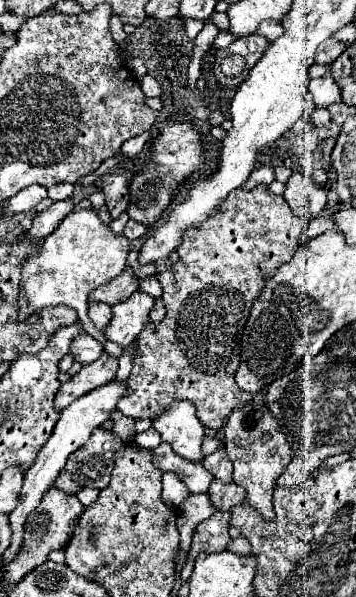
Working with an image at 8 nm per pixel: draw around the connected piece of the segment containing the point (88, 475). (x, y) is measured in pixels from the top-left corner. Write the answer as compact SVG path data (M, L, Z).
M98 427L88 443L70 455L64 471L54 481L54 487L68 495L76 495L84 487L102 491L110 483L114 451L118 447L122 447L122 441L110 431Z

